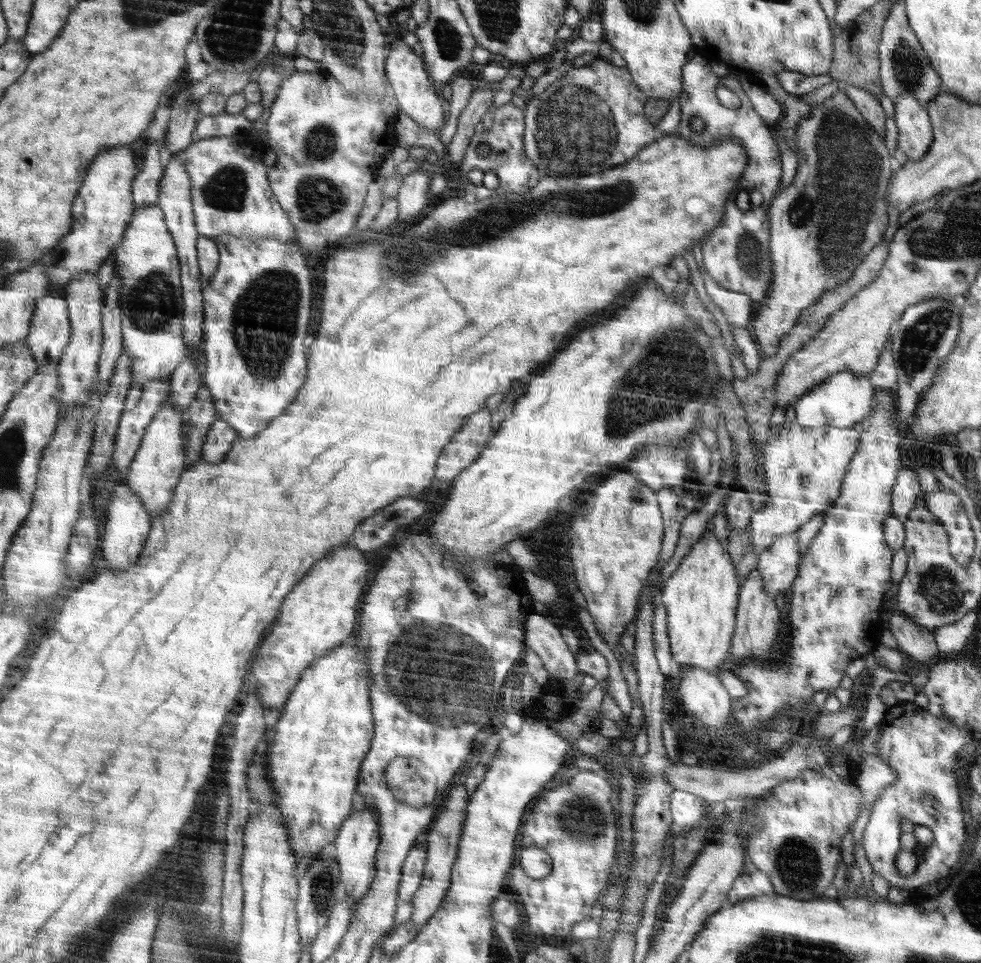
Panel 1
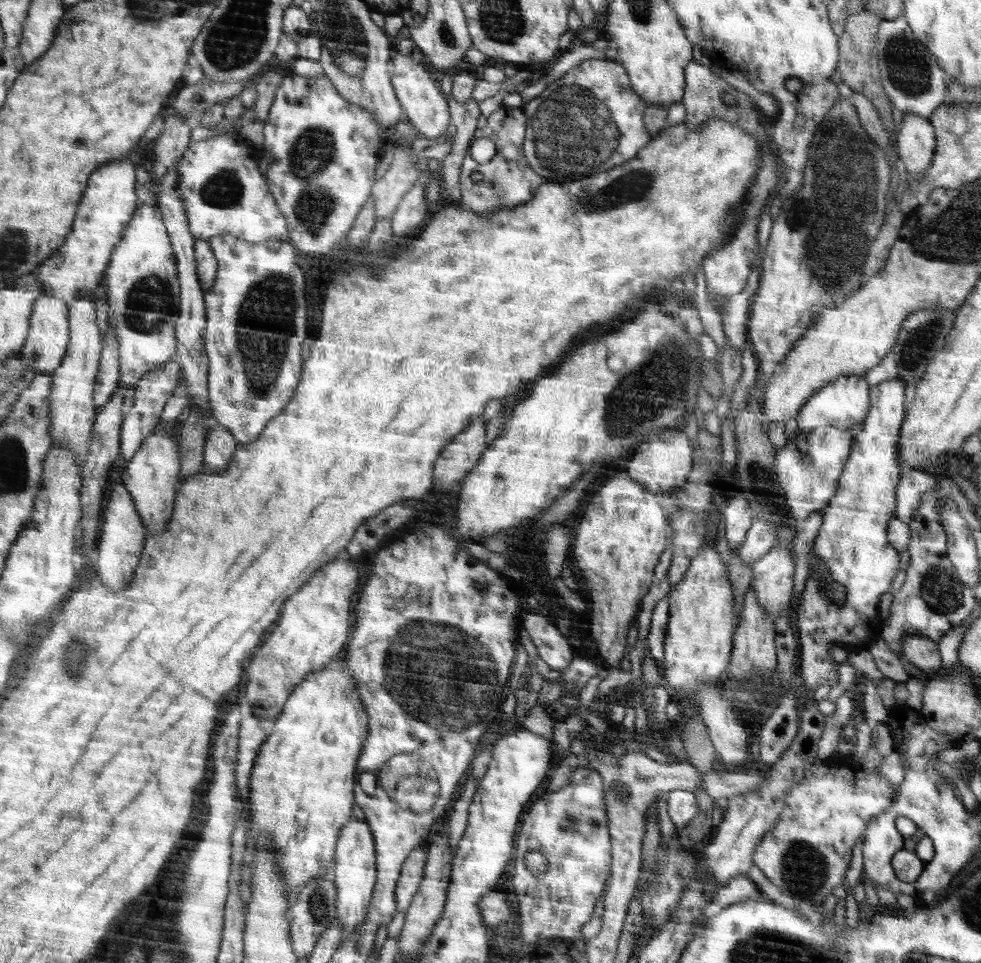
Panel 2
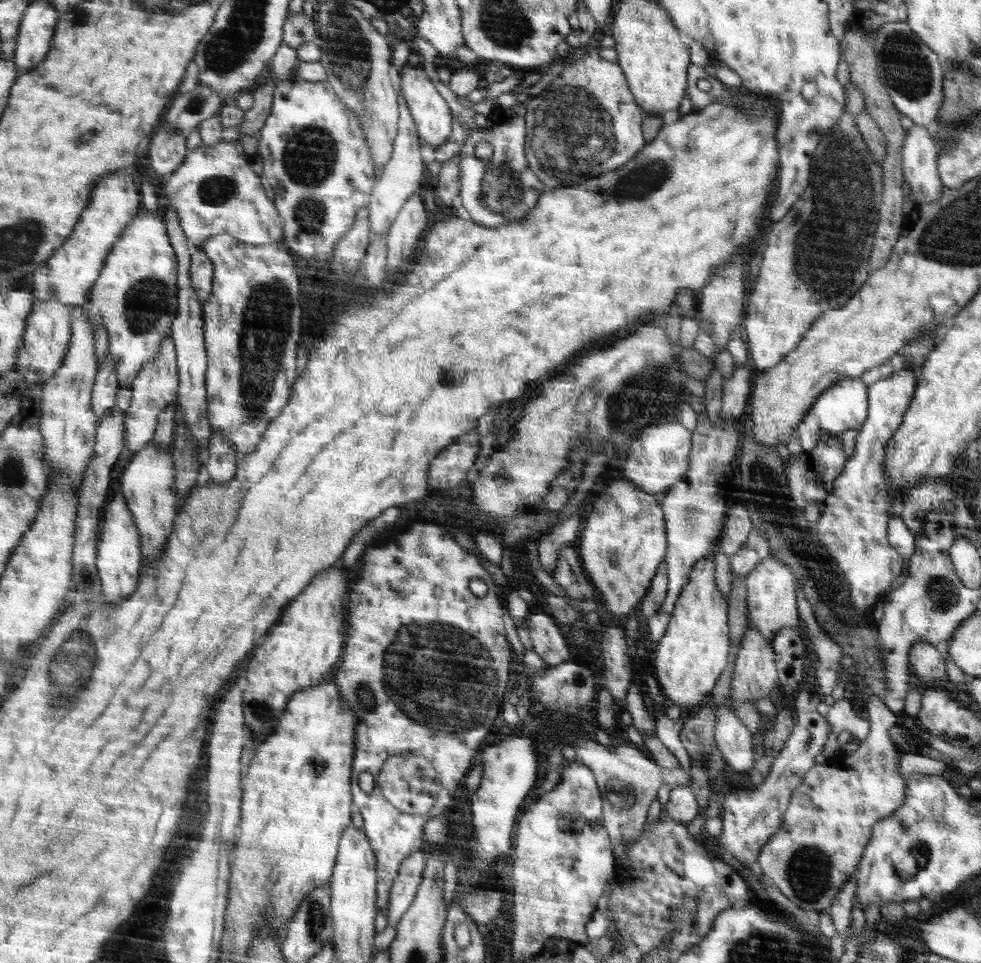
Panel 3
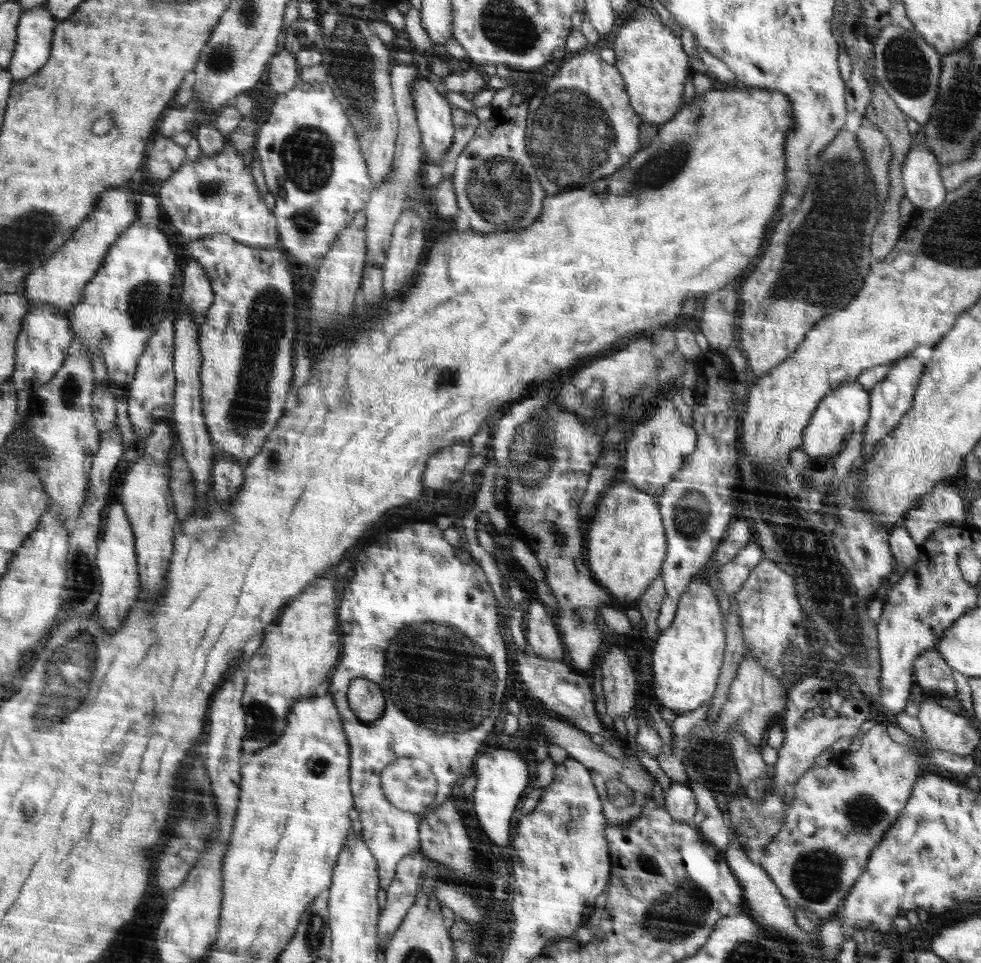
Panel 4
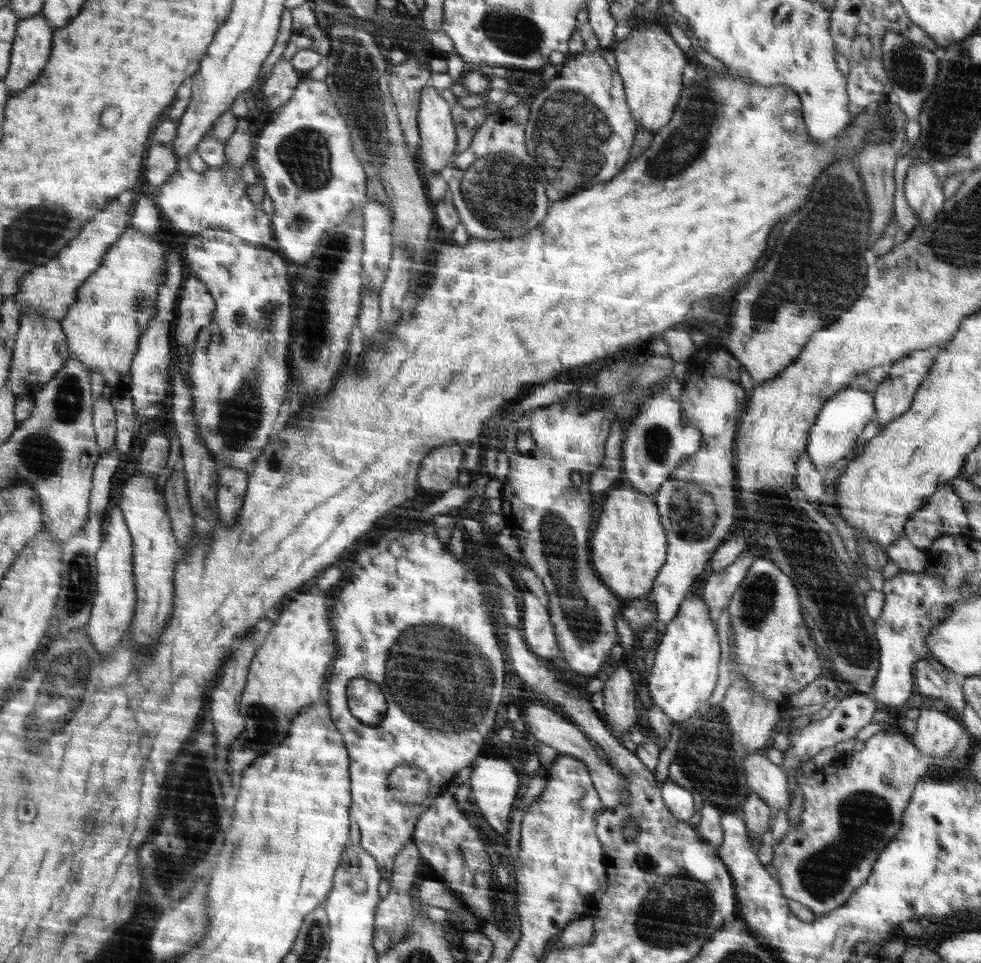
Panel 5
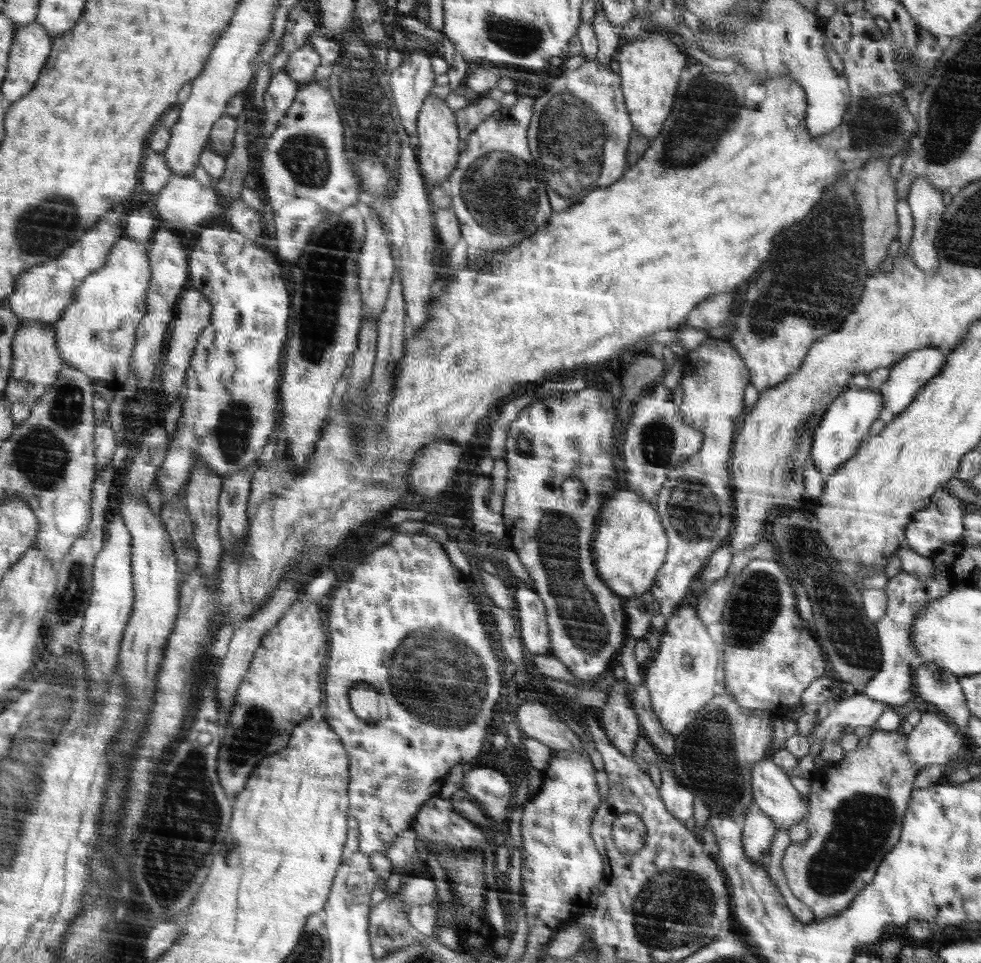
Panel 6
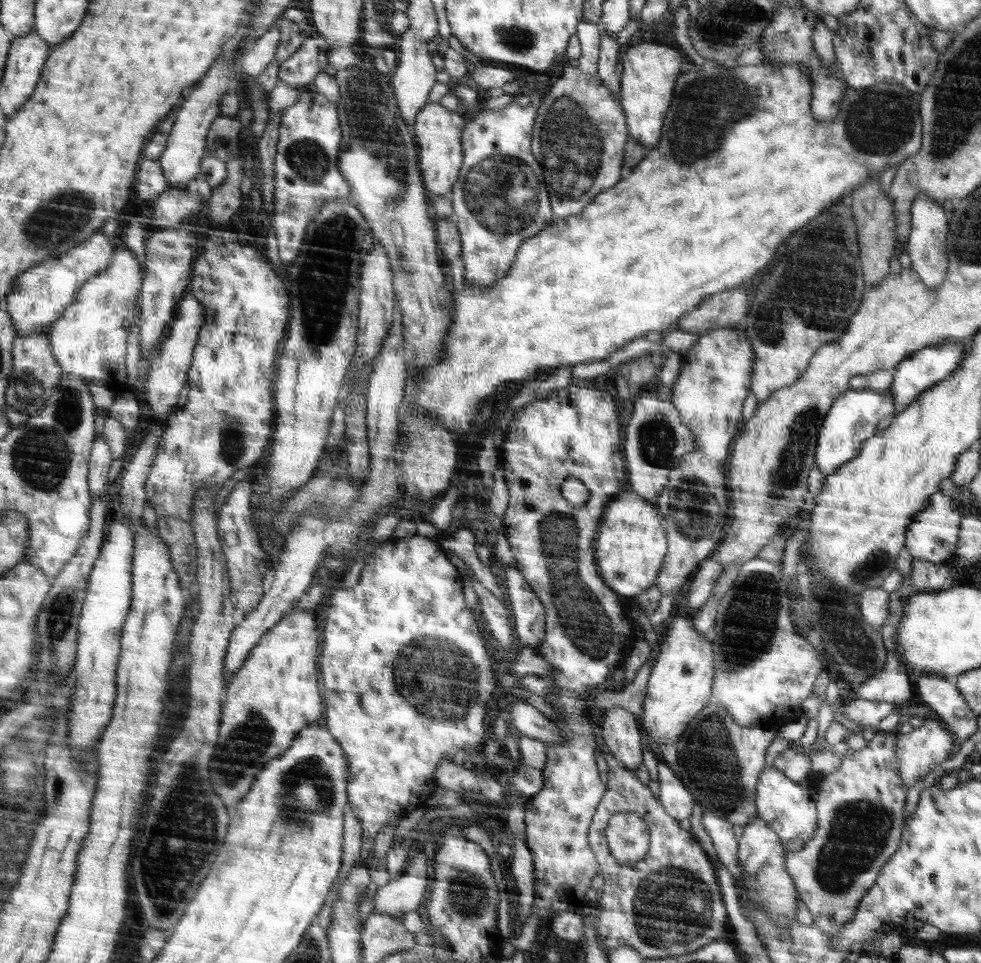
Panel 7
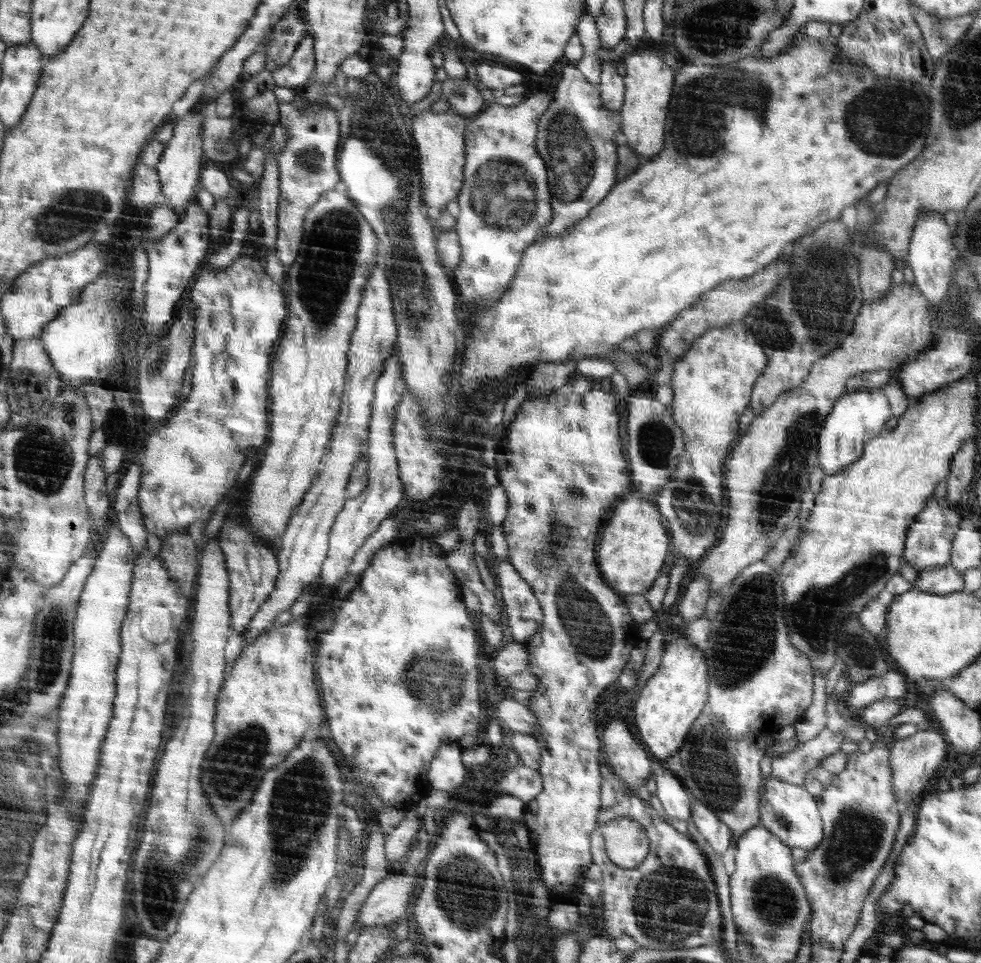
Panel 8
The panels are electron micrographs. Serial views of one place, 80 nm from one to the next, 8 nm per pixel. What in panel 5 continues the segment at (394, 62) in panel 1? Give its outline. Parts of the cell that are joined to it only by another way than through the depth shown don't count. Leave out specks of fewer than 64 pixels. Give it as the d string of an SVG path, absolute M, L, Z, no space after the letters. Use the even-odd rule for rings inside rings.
M429 84L425 86L421 92L420 100L420 116L417 120L417 128L419 129L420 136L420 148L418 153L418 162L423 166L424 179L428 184L428 176L435 173L448 173L446 166L449 161L452 160L454 152L456 152L456 146L458 144L456 138L456 130L454 124L452 124L452 118L450 118L450 106L448 102L444 100L442 96L438 96L434 92L434 88Z

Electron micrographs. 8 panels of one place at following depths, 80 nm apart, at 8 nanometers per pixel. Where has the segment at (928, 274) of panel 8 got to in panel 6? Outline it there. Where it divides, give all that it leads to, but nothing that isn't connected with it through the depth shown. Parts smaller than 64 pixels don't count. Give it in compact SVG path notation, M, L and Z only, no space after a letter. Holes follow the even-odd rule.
M918 178L906 200L914 219L913 237L909 244L914 263L926 274L934 274L938 268L938 252L934 242L938 238L938 228L942 226L945 214L943 196L934 190L926 178Z

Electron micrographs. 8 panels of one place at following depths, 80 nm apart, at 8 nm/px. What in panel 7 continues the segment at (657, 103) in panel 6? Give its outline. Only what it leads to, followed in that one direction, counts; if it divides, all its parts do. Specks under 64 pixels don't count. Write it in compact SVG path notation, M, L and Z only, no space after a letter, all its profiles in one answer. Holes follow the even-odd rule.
M658 40L630 44L623 49L620 97L625 111L626 126L630 136L638 142L646 152L658 146L664 118L670 108L673 93L676 89L682 56L678 50Z

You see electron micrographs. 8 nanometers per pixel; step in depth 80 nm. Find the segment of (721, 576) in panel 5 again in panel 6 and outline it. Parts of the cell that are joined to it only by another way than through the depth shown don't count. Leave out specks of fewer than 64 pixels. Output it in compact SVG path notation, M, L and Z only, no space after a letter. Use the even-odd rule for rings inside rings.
M726 574L718 580L712 581L712 584L709 584L704 590L704 594L701 594L696 608L697 614L705 626L719 623L724 605L726 605L726 599L728 599L728 593L734 585L735 578Z

